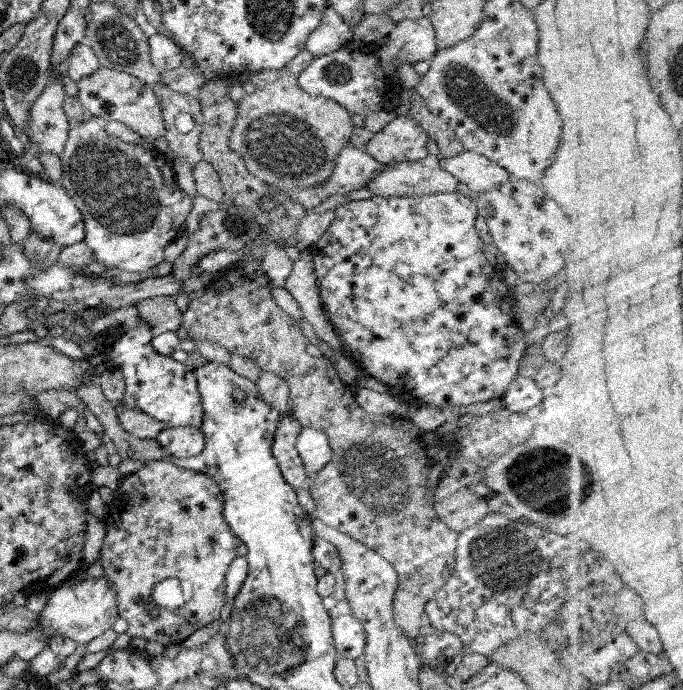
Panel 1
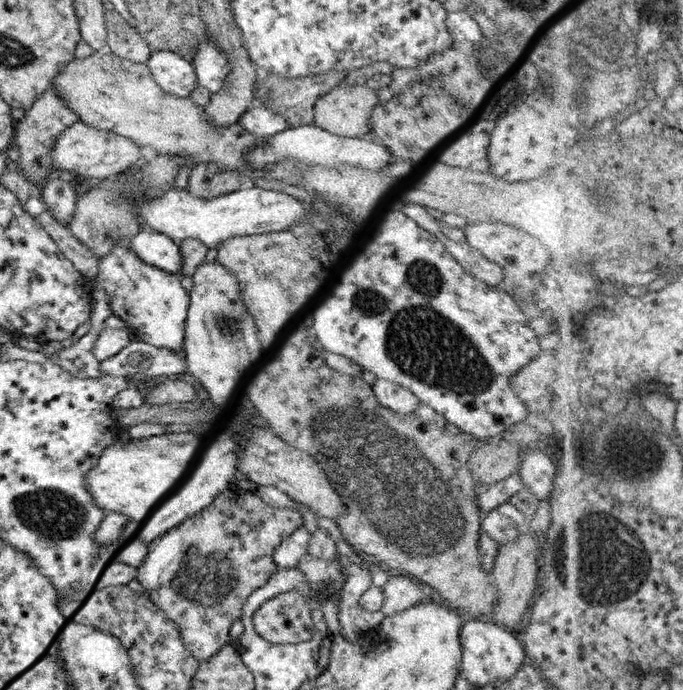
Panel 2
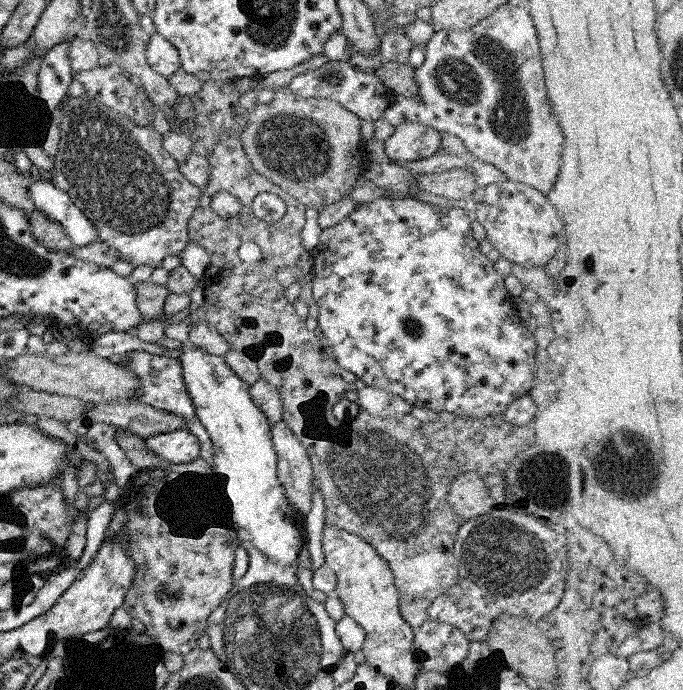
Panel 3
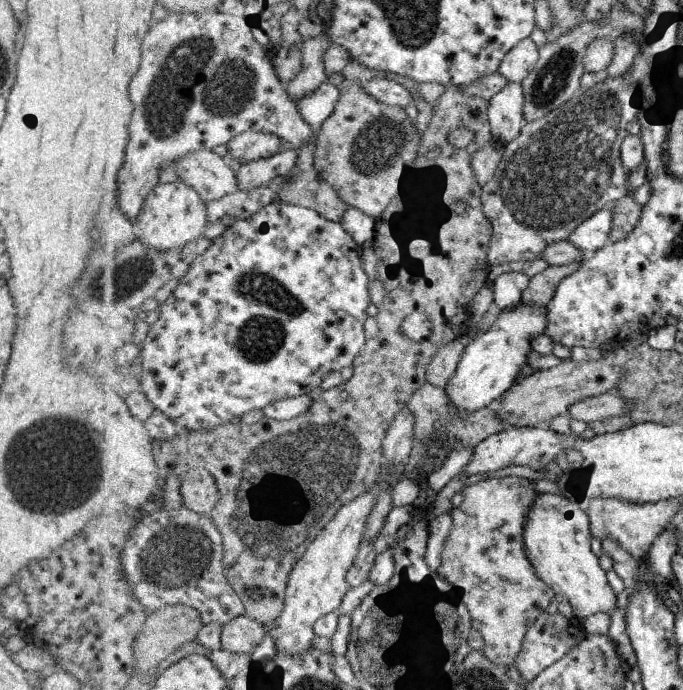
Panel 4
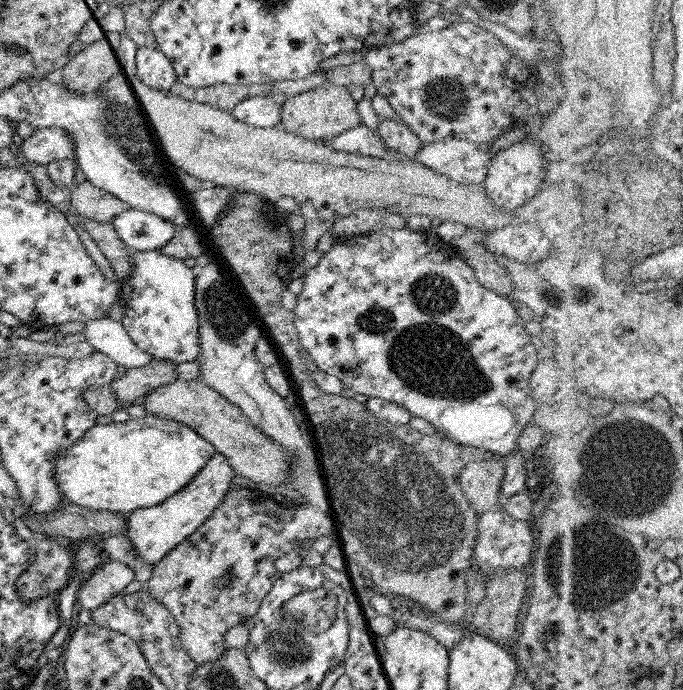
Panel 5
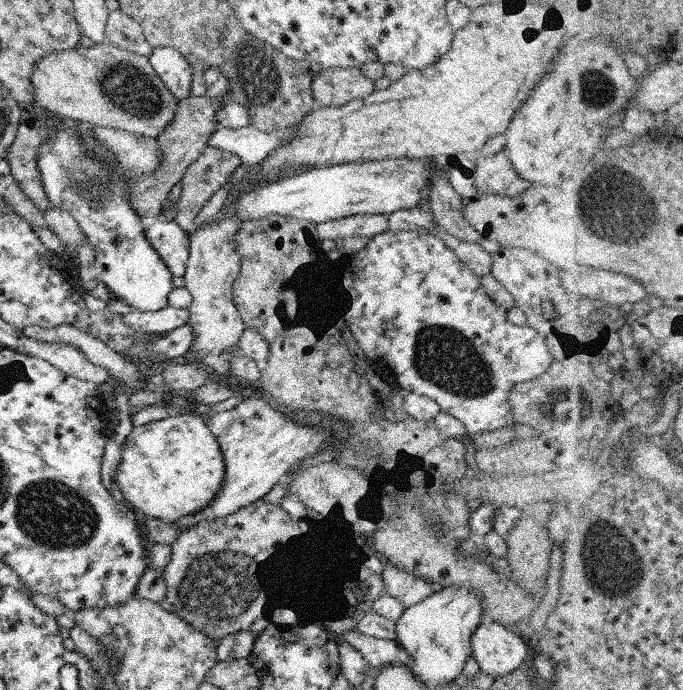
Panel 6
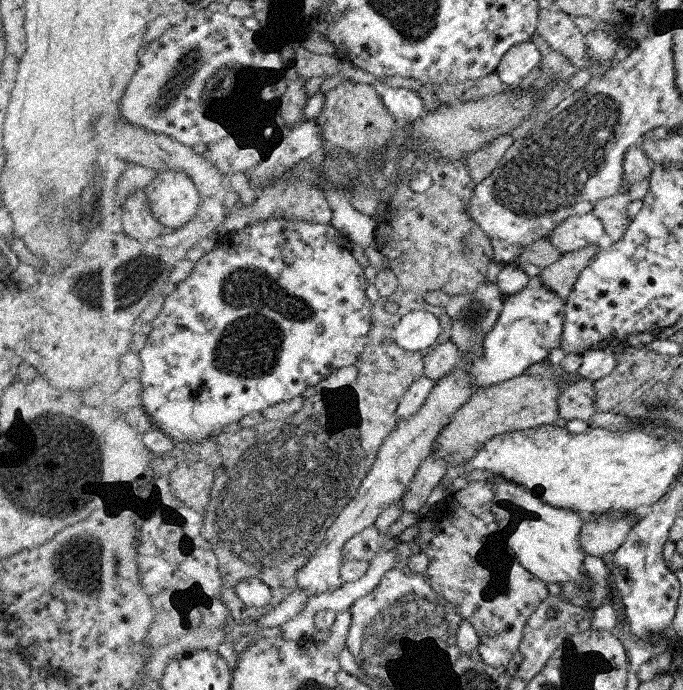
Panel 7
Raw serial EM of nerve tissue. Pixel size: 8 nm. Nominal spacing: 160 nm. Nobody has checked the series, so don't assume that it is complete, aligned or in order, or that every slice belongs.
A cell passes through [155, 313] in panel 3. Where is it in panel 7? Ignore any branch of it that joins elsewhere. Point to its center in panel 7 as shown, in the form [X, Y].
[560, 278]

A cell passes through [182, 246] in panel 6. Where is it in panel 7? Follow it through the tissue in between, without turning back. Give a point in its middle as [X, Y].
[574, 234]

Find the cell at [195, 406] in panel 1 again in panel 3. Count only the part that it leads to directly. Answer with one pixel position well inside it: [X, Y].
[160, 386]

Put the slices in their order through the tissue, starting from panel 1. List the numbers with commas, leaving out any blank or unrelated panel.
1, 3, 4, 7, 5, 2, 6

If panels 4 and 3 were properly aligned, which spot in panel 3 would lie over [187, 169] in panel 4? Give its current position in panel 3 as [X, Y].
[495, 169]

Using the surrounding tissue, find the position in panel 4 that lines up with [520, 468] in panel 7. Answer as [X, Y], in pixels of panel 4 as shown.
[520, 468]

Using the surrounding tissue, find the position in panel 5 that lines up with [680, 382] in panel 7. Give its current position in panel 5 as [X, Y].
[10, 379]

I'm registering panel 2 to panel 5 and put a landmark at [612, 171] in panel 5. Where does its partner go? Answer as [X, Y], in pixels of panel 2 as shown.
[606, 160]

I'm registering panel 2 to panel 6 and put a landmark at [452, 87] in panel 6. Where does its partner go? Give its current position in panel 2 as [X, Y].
[463, 96]

